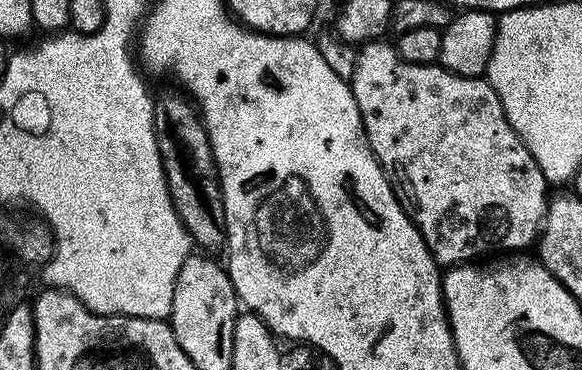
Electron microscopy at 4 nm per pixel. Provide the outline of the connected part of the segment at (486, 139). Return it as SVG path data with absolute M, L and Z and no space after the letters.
M370 40L357 50L357 63L353 69L351 85L355 104L359 104L359 116L363 120L363 128L367 140L371 144L371 152L377 157L377 163L383 168L403 212L419 228L427 248L433 253L438 267L448 268L462 264L473 264L478 260L485 260L488 254L497 254L500 250L513 250L509 252L525 252L529 245L538 241L539 235L545 225L545 214L549 210L551 197L550 183L546 182L535 156L523 144L523 140L511 128L507 116L503 112L503 104L499 104L499 96L495 96L495 88L484 78L463 78L452 74L444 68L430 68L425 64L409 62L401 57L396 45L385 40Z

